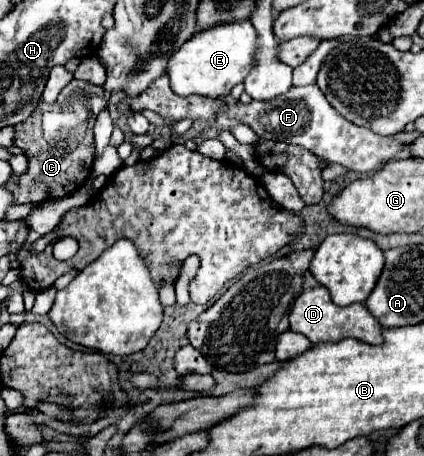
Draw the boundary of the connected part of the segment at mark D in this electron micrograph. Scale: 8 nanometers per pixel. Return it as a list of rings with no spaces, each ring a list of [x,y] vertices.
[[[317,286],[317,288],[311,288],[311,290],[303,290],[291,310],[289,310],[289,322],[291,322],[291,330],[293,332],[299,332],[303,336],[307,336],[313,344],[319,344],[319,342],[339,342],[339,340],[345,340],[345,338],[355,338],[355,340],[361,340],[365,344],[379,344],[383,342],[383,336],[381,336],[381,324],[367,312],[365,304],[351,304],[351,306],[335,306],[327,288],[323,286]]]

